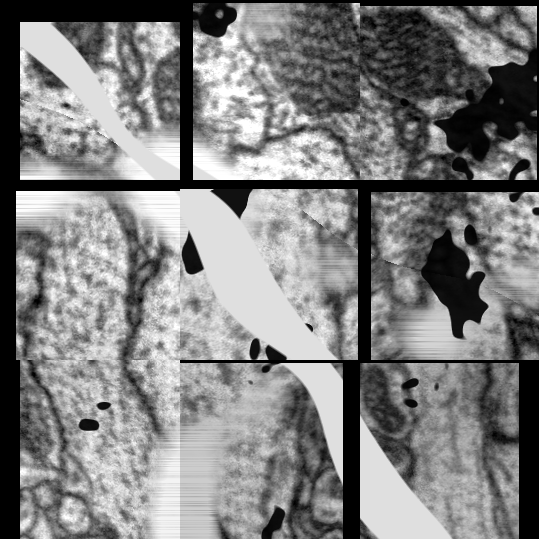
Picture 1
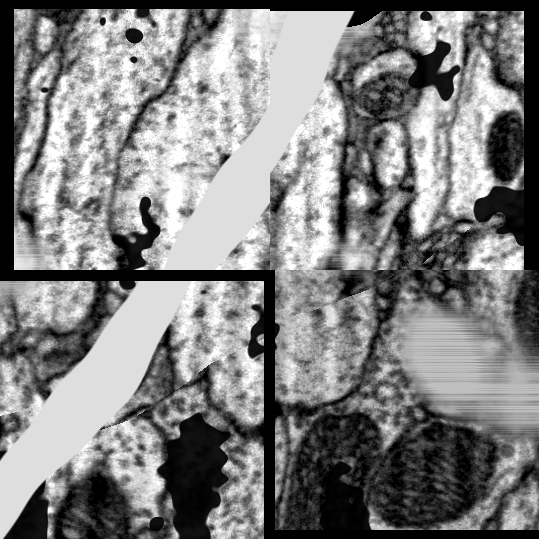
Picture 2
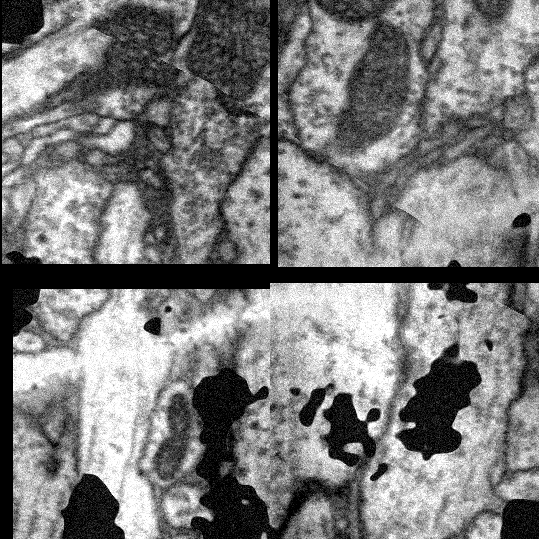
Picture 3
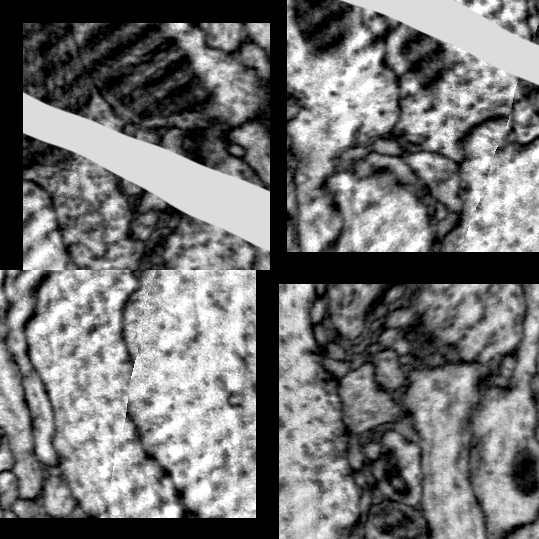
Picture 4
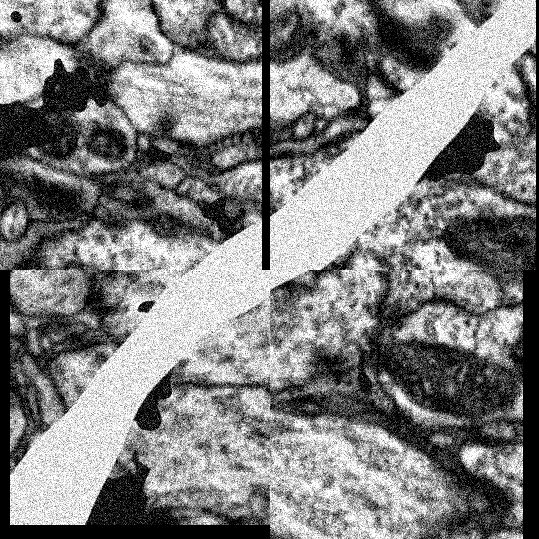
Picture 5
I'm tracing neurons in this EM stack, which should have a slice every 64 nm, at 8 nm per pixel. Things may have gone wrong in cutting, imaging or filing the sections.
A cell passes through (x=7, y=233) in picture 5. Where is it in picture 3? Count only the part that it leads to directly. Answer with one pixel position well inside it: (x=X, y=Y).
(x=184, y=506)

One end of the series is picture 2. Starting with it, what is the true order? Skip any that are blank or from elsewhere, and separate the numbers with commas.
2, 4, 1, 3, 5

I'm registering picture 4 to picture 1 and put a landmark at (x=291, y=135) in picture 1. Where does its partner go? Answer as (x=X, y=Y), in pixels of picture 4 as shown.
(x=532, y=147)

